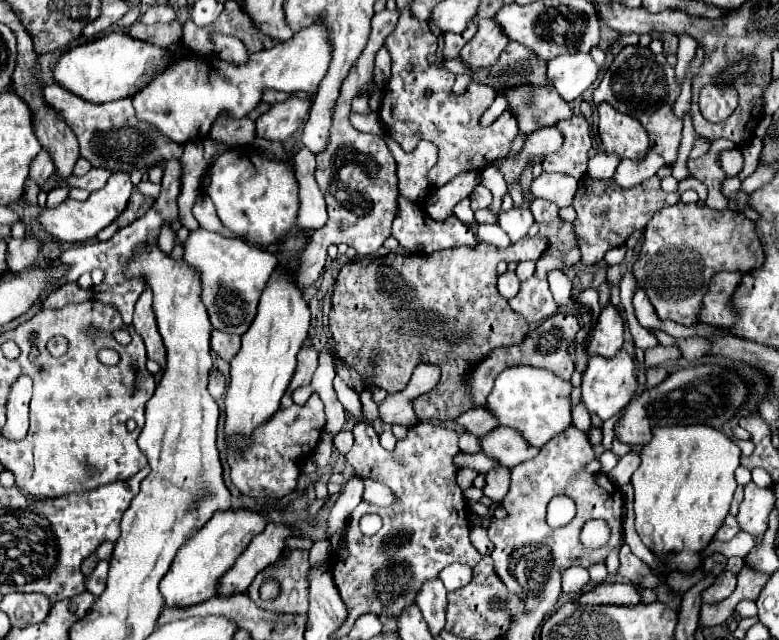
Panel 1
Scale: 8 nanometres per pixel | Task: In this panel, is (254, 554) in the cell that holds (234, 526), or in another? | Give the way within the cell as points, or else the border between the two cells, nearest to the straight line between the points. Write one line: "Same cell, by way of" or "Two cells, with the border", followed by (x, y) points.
Two cells, with the border (217, 595), (218, 580), (232, 568), (235, 559), (248, 547), (248, 544), (264, 531), (267, 523)

